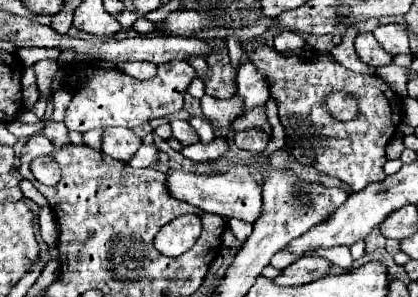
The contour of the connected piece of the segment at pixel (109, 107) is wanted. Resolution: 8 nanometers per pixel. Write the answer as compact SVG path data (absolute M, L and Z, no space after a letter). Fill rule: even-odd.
M165 62L157 66L157 76L151 80L135 80L121 70L101 70L95 66L67 66L67 84L79 92L69 102L69 130L87 132L93 128L123 126L135 128L151 118L171 116L183 108L183 96L195 78L195 70L189 62Z

